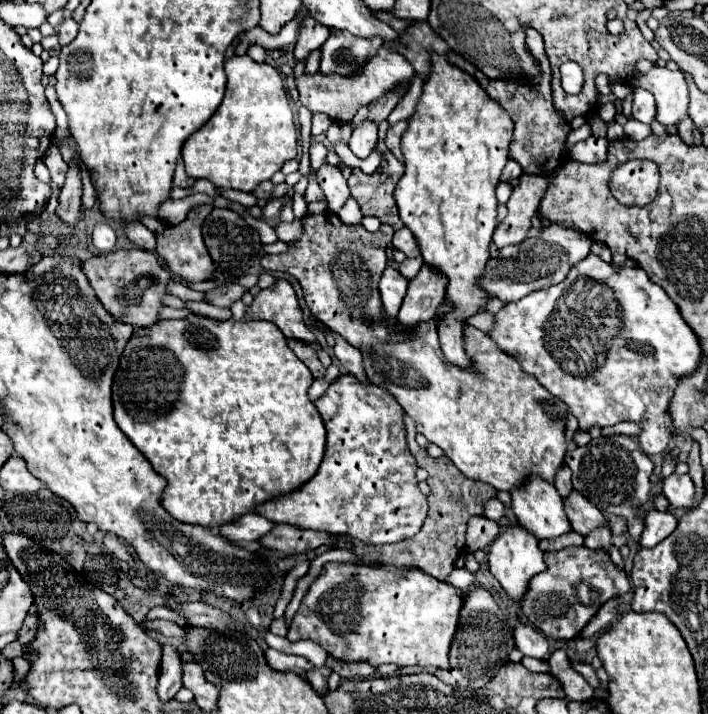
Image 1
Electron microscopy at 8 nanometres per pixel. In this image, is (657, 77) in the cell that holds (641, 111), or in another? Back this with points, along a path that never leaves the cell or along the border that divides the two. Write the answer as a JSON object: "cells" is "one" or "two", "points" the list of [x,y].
{"cells":"two","points":[[633,87],[642,87],[644,88],[644,90],[648,90],[648,92],[651,92],[654,95],[657,106],[656,119]]}

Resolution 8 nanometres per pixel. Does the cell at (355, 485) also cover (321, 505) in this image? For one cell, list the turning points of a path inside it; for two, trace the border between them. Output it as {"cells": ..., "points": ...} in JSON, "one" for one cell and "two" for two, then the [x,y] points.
{"cells":"one","points":[[322,501]]}

